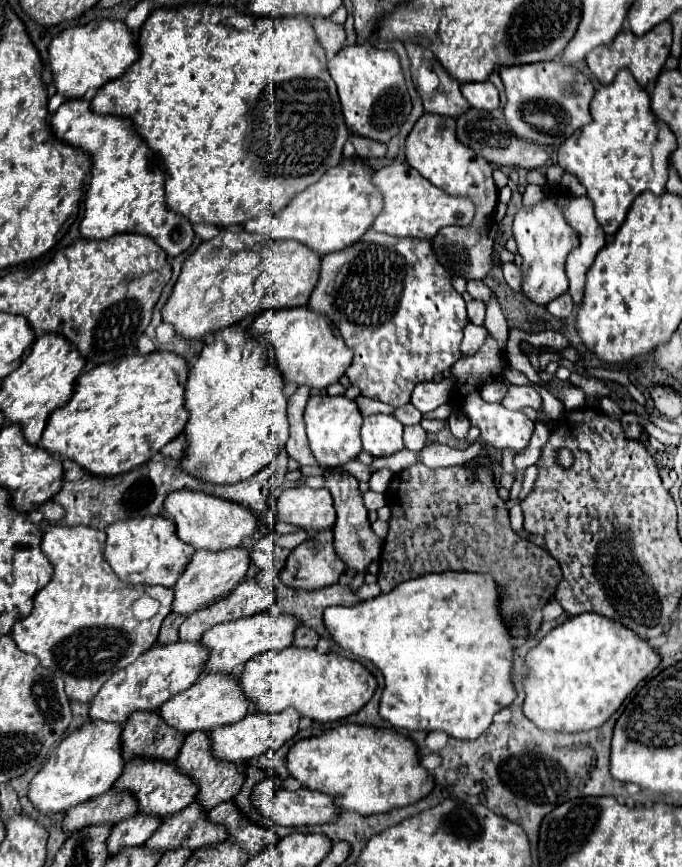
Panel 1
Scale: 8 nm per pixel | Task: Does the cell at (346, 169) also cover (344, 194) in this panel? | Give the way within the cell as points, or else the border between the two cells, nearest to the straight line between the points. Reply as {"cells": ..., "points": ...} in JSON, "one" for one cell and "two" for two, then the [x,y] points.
{"cells":"one","points":[[342,182]]}

